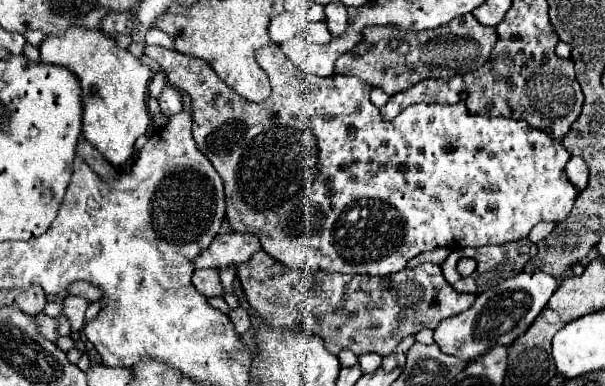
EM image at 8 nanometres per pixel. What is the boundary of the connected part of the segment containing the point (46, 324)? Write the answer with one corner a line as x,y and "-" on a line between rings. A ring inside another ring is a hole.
40,313
40,315
36,315
36,321
38,321
40,333
42,333
44,337
48,337
50,341
54,341
54,339
58,337
58,331
56,331
56,319
46,317
44,313

